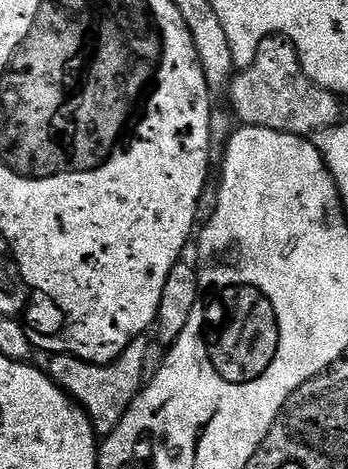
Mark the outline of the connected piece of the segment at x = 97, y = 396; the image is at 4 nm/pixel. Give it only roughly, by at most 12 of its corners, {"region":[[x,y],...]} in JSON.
{"region":[[146,336],[107,365],[57,353],[45,372],[108,437],[145,384]]}

